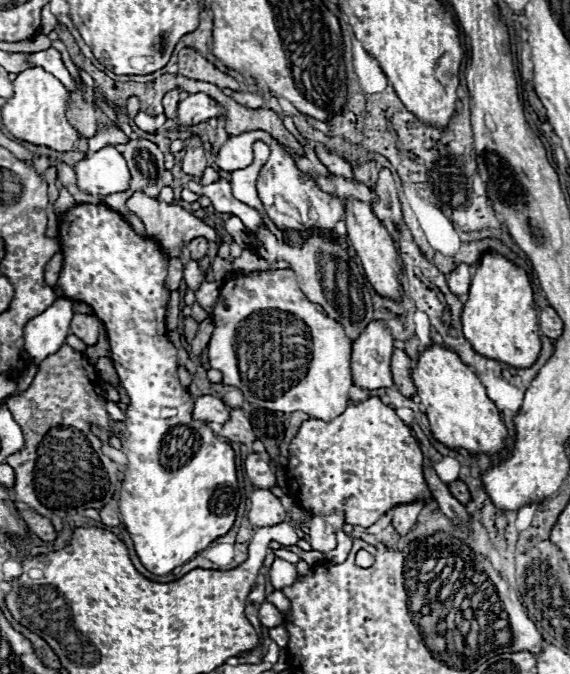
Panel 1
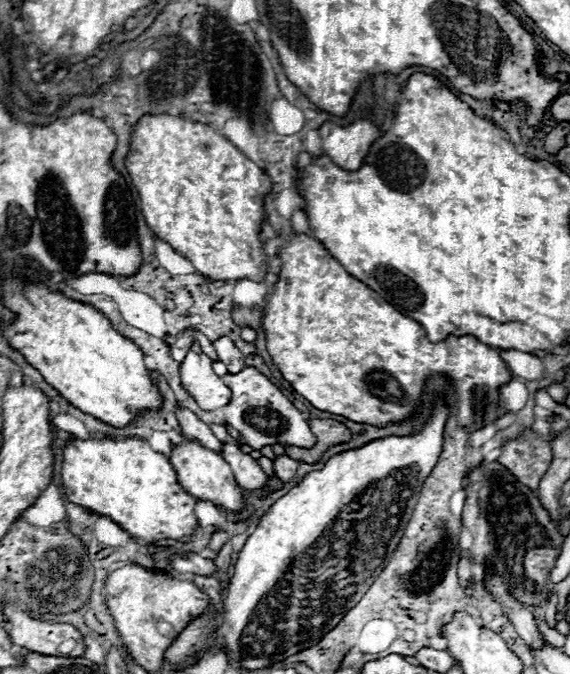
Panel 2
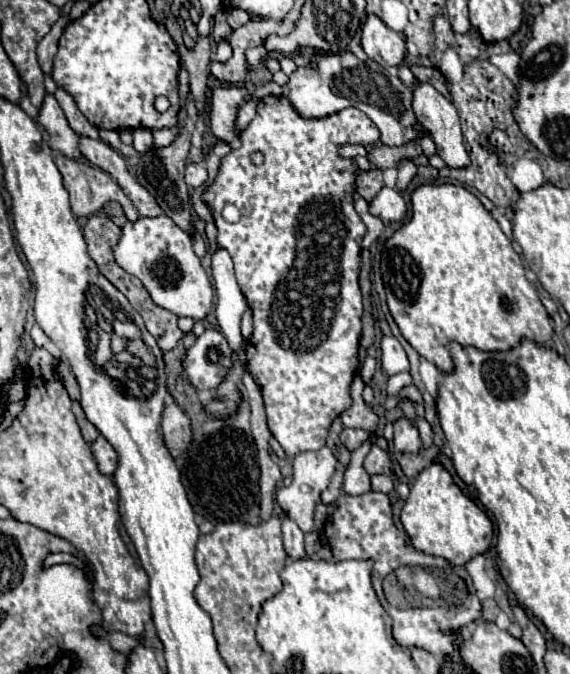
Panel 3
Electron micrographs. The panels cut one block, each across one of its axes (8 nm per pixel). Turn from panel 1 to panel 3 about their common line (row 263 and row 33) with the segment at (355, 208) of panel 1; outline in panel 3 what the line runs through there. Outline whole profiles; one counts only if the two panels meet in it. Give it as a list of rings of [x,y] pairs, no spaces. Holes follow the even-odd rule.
[[[368,14],[362,26],[362,48],[368,58],[376,60],[384,68],[394,68],[404,60],[404,38],[402,34],[388,28],[378,16]]]

